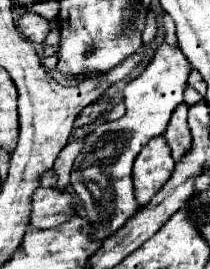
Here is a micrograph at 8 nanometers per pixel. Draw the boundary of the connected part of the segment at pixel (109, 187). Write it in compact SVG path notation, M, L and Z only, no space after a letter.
M162 45L146 71L124 87L126 115L118 121L108 121L84 137L84 147L74 161L70 185L82 199L86 219L92 221L92 239L114 235L138 209L132 187L132 165L142 147L164 133L172 111L182 103L190 63L180 49Z

